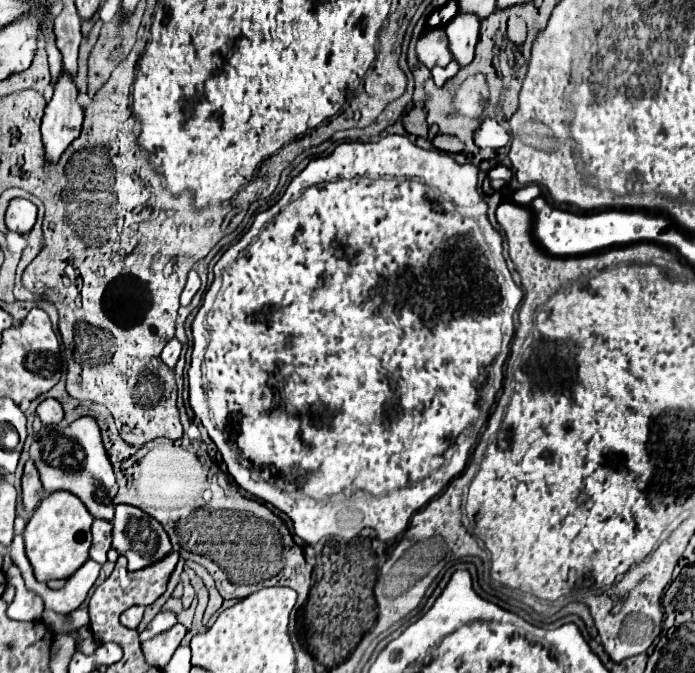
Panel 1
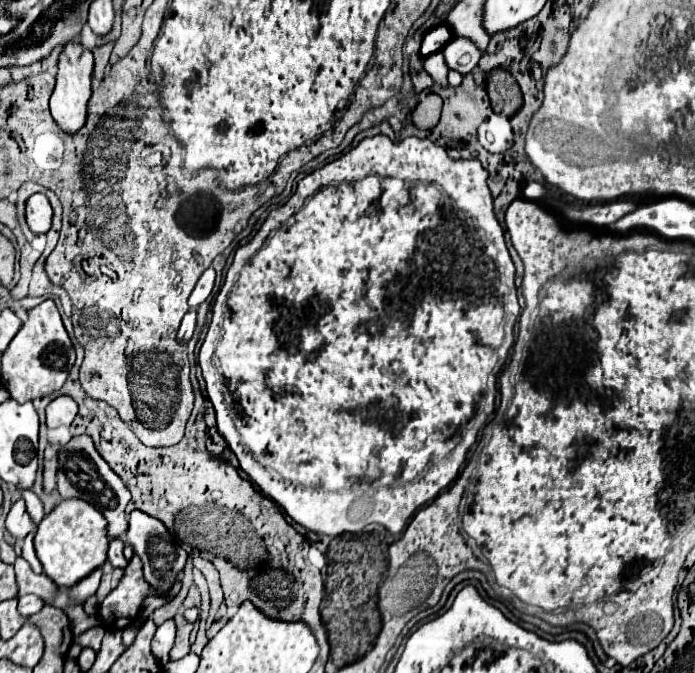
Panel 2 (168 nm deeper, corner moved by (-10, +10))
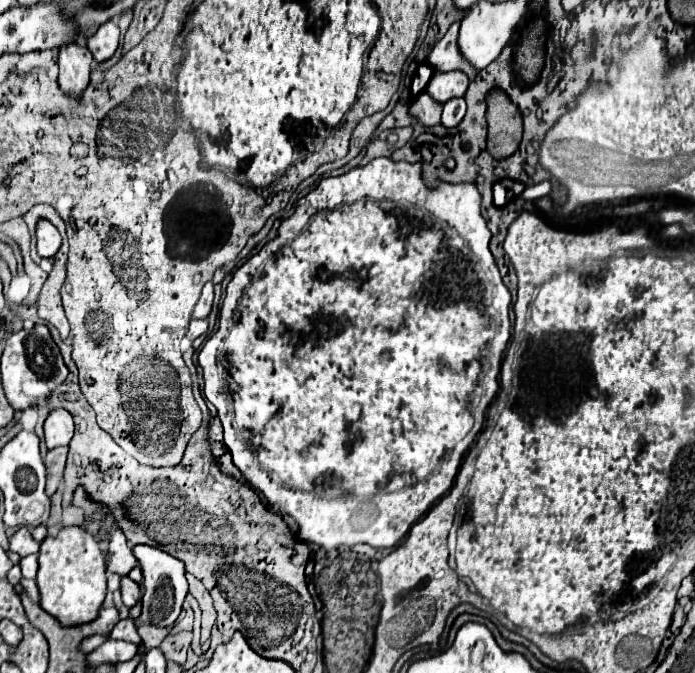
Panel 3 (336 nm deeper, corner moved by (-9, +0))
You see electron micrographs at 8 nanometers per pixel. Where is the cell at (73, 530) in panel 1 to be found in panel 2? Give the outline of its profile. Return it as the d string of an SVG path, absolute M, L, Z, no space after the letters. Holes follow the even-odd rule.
M80 498L62 500L54 510L44 516L38 524L34 546L38 560L44 566L44 574L48 574L58 586L70 588L78 580L90 574L90 570L98 568L106 560L108 538L106 538L106 518L94 506Z

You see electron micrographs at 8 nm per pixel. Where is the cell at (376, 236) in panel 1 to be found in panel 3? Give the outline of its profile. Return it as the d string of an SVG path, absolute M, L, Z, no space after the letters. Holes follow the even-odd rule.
M381 156L371 160L363 168L353 168L351 172L343 176L323 178L315 190L311 190L305 198L297 202L293 216L281 222L277 230L277 238L267 242L259 254L251 256L233 274L231 282L227 284L225 300L223 300L223 308L219 316L219 330L205 342L205 346L199 352L199 364L203 368L203 378L205 378L203 392L207 400L215 404L219 412L219 420L225 430L225 446L229 448L233 456L233 464L243 472L243 476L249 480L253 488L263 492L269 504L277 506L283 514L291 516L299 524L301 540L313 542L325 550L335 550L345 544L347 546L369 544L377 550L393 548L405 538L409 528L427 512L427 508L431 508L431 504L437 502L443 494L447 494L449 488L453 486L455 474L459 470L459 462L463 454L469 450L473 438L482 429L487 407L493 402L499 390L497 376L500 374L503 350L507 346L507 340L511 338L509 317L511 294L501 280L493 254L489 252L489 240L491 240L491 232L487 228L487 222L481 216L481 194L475 184L439 182L435 190L429 190L423 186L419 162L417 164L393 162L391 158ZM379 198L381 200L385 198L391 202L397 202L397 200L413 202L419 208L427 210L429 214L437 216L445 224L441 224L437 218L431 216L431 220L427 218L413 220L415 224L401 226L399 220L393 216L393 212L387 212L383 210L379 202L373 202Z

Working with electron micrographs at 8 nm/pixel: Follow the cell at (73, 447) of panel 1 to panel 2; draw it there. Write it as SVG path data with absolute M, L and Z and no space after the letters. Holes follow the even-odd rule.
M88 434L74 436L68 444L64 444L58 452L60 468L58 468L58 492L62 498L82 498L90 502L96 510L104 514L108 520L108 536L116 538L126 532L128 520L126 520L126 504L130 502L130 490L126 488L124 480L110 470L110 466L104 462L104 458L98 454L94 440L90 440Z

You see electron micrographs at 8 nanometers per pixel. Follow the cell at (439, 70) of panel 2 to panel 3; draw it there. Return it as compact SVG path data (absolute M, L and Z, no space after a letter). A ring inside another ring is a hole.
M423 92L423 94L419 94L419 96L415 98L415 102L411 104L409 114L411 114L419 124L431 128L431 126L437 126L437 124L439 124L439 120L441 120L441 110L443 110L441 104L437 104L427 92Z

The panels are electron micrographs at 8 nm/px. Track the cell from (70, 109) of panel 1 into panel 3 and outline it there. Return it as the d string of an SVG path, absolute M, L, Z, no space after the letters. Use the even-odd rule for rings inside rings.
M67 44L59 50L59 86L67 94L79 96L89 84L93 56L87 46Z

